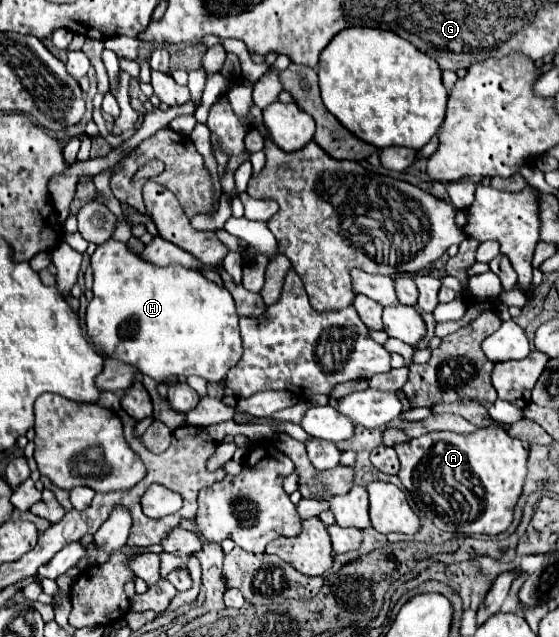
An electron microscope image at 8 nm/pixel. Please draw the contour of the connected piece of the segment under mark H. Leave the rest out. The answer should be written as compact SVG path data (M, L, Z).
M114 238L100 244L90 260L94 268L94 298L86 310L86 332L100 354L132 364L154 380L196 374L208 382L220 382L226 372L242 358L242 338L238 326L240 318L234 298L226 288L206 280L198 270L180 264L166 268L154 266L130 252L124 242Z

